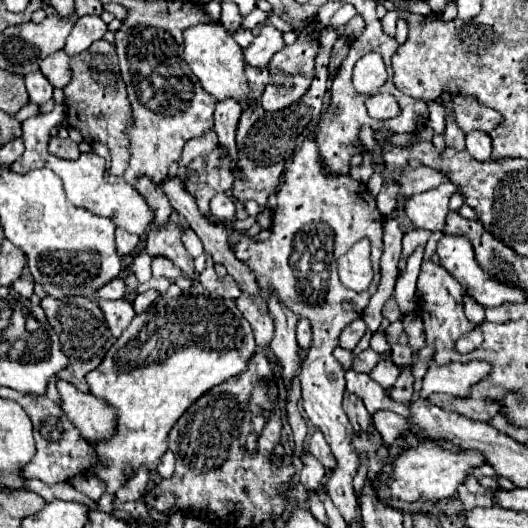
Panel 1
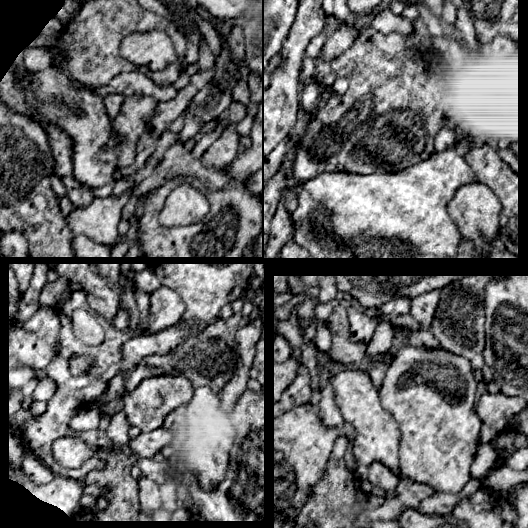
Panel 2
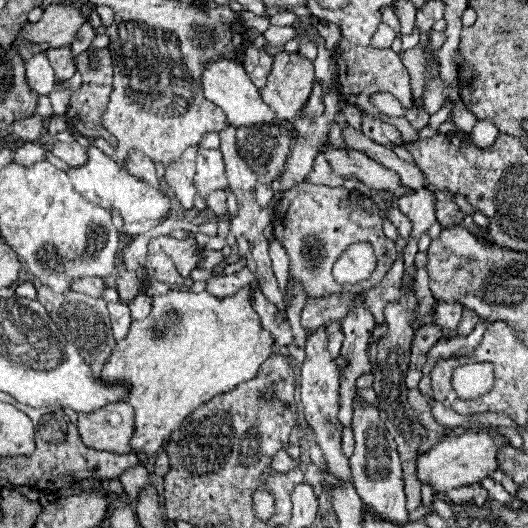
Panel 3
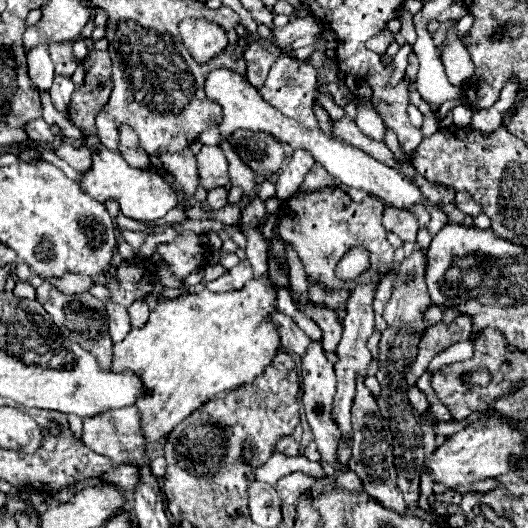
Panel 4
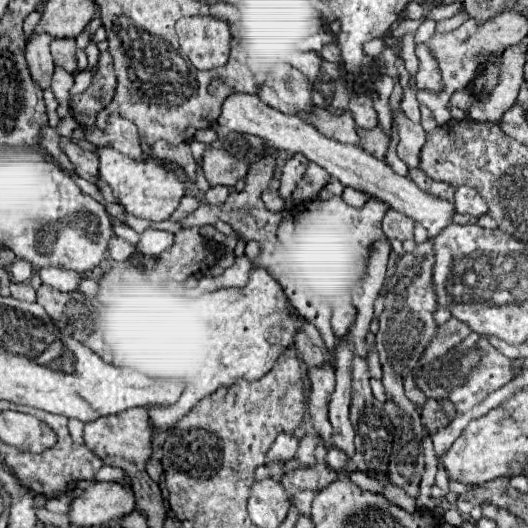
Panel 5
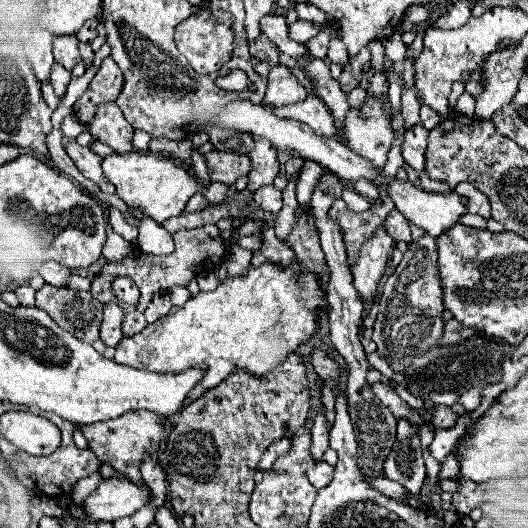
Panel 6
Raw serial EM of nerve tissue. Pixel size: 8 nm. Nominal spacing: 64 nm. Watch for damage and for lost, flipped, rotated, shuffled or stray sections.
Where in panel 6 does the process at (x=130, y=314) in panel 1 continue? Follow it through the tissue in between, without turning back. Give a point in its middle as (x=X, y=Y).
(x=111, y=328)

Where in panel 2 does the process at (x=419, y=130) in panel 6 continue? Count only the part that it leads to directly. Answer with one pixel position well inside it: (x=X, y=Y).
(x=72, y=392)

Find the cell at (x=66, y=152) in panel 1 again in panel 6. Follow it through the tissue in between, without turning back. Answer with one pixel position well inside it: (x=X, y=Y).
(x=86, y=160)

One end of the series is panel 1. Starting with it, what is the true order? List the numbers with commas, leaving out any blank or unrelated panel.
1, 2, 3, 4, 5, 6

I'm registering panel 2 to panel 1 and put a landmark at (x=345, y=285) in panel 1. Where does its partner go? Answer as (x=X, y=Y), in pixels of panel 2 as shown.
(x=204, y=196)

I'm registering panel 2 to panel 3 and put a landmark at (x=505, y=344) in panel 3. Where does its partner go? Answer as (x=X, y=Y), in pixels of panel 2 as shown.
(x=99, y=61)

